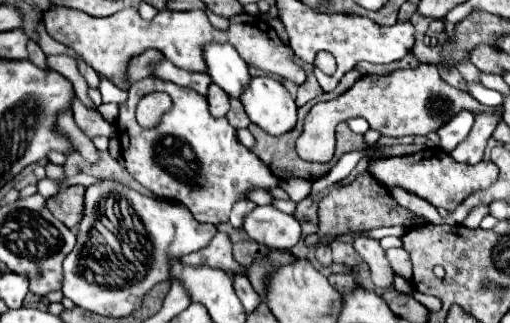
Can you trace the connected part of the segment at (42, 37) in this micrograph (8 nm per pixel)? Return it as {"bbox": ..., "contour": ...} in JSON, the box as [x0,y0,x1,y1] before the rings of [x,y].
{"bbox":[37,24,73,56],"contour":[[[43,24],[37,26],[37,32],[39,32],[39,46],[41,46],[41,50],[45,54],[67,54],[67,56],[73,56],[73,52],[67,46],[63,46],[63,44],[55,42],[53,38],[49,38],[49,34],[45,32]]]}

